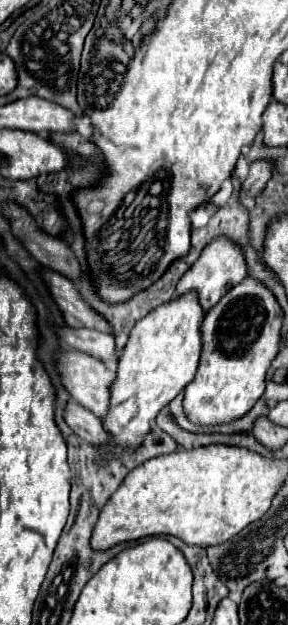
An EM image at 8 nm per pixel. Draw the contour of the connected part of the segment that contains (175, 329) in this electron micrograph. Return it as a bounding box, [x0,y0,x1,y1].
[103,290,205,448]

